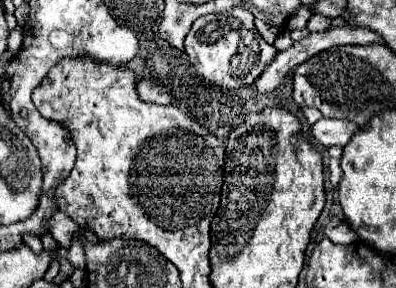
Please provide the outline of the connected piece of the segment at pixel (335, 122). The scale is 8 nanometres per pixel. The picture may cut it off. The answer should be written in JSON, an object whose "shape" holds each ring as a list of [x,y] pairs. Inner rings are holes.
{"shape":[[[322,117],[318,123],[310,127],[310,133],[316,137],[318,143],[332,147],[332,145],[348,145],[352,135],[358,131],[358,125],[352,121],[342,121],[342,119],[326,119]]]}

